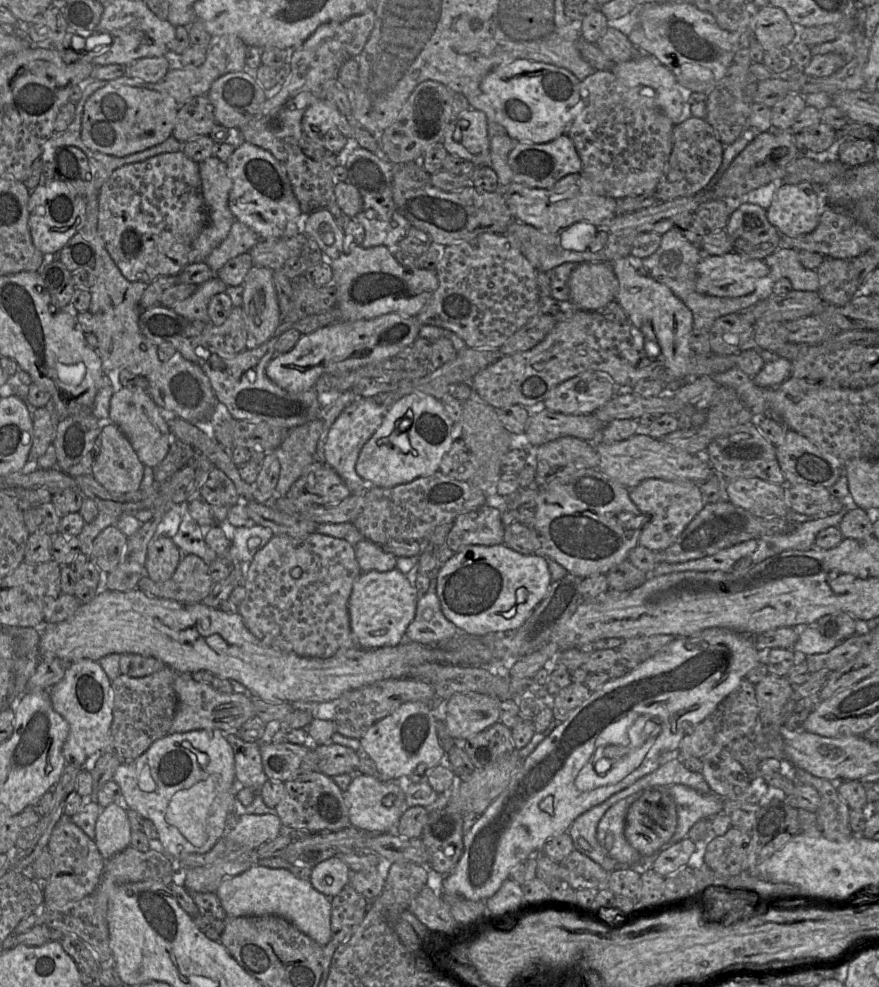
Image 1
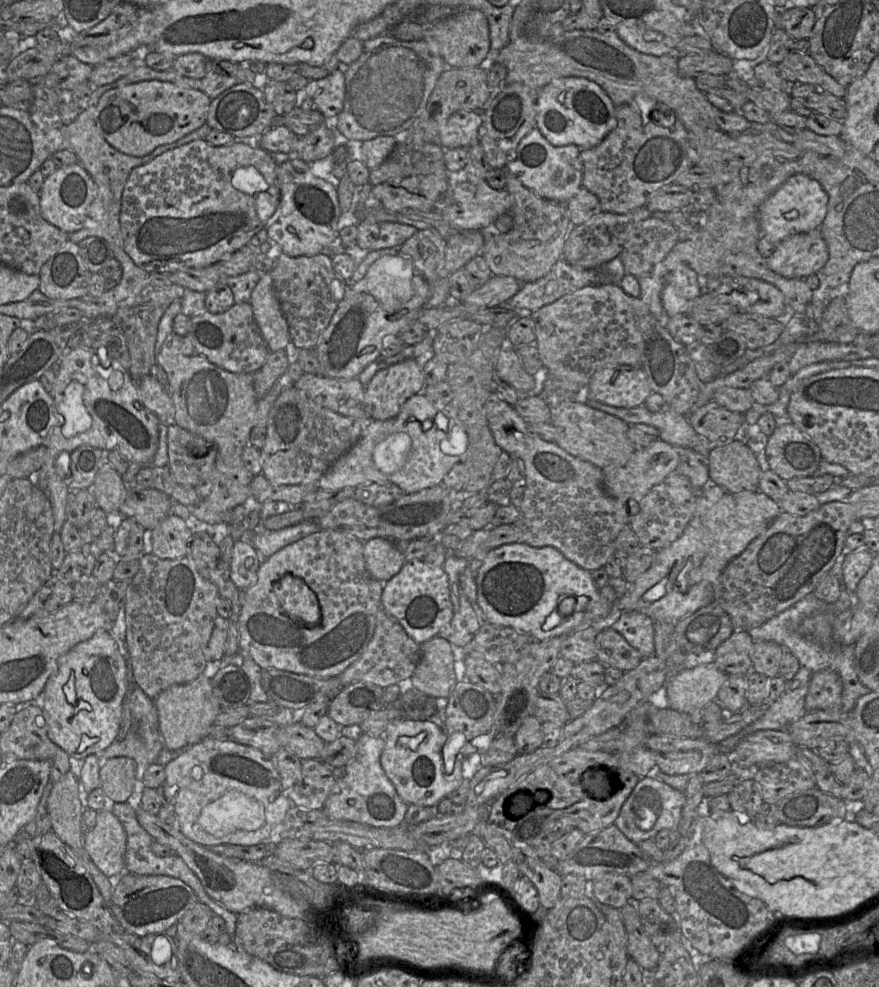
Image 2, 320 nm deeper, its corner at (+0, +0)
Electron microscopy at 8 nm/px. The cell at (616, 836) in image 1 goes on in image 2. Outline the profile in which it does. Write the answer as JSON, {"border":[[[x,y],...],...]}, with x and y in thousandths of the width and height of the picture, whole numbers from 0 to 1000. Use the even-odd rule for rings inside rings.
{"border":[[[735,785],[728,788],[725,795],[710,813],[699,836],[720,854],[727,855],[736,850],[744,850],[753,840],[767,842],[775,831],[776,820],[780,814],[779,805],[753,792]]]}

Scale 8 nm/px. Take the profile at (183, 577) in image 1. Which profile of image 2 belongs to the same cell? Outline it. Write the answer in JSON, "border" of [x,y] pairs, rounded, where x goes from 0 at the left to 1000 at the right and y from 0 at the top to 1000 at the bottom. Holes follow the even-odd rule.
{"border":[[[174,560],[160,564],[158,578],[143,601],[143,650],[154,691],[172,708],[197,694],[218,691],[231,682],[235,673],[233,658],[245,636],[250,606],[246,593],[228,582],[216,565],[183,566]]]}

